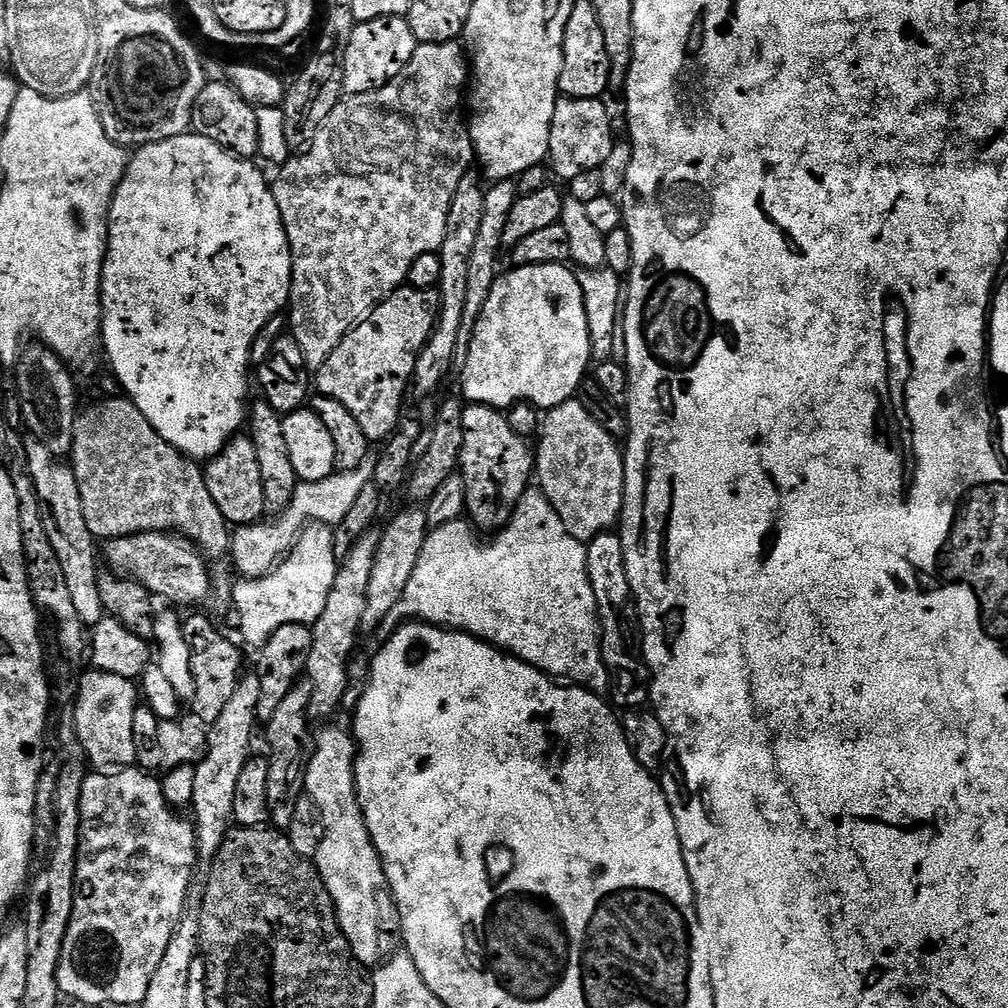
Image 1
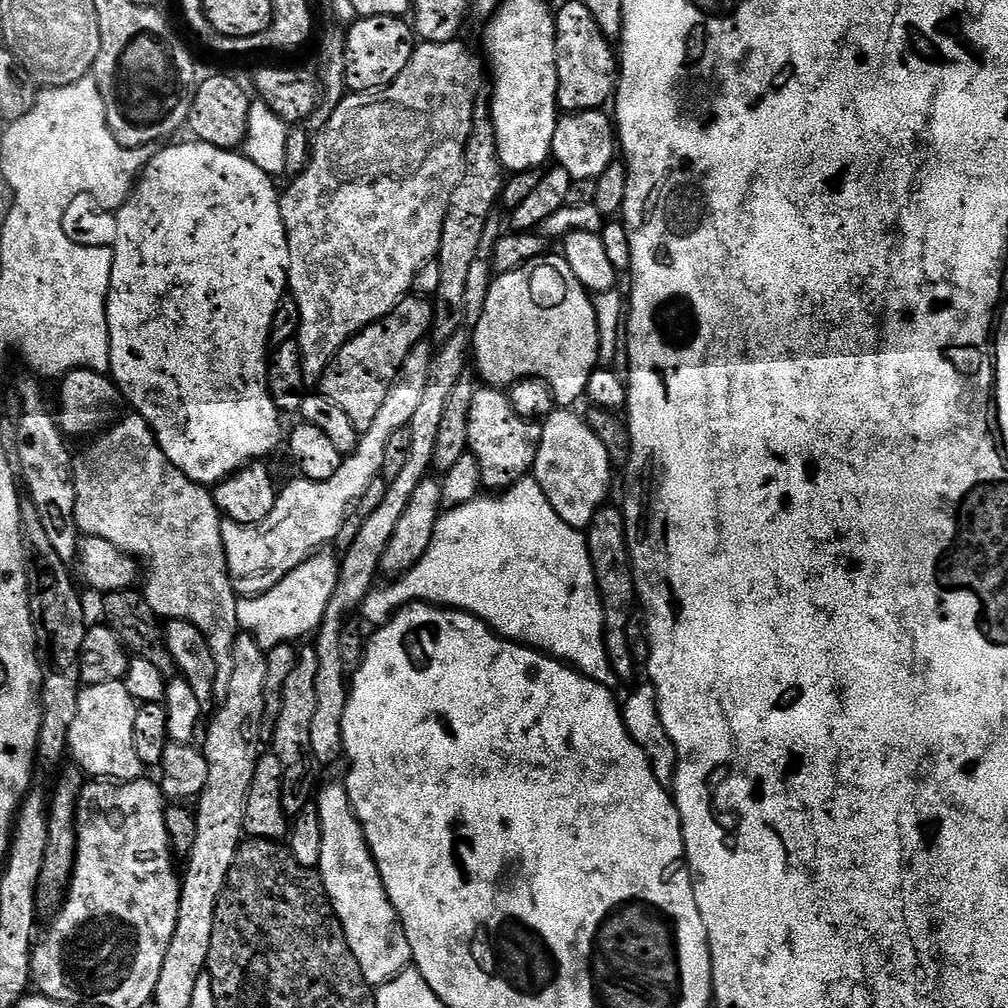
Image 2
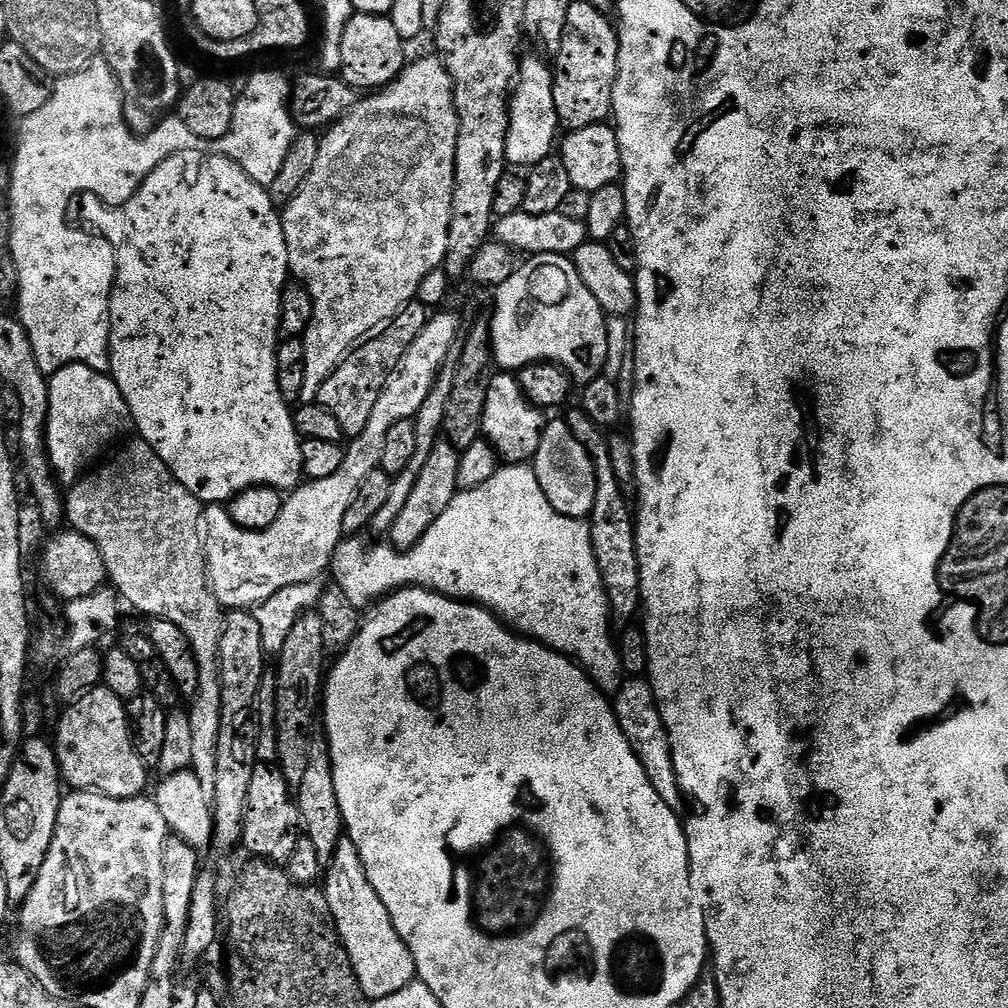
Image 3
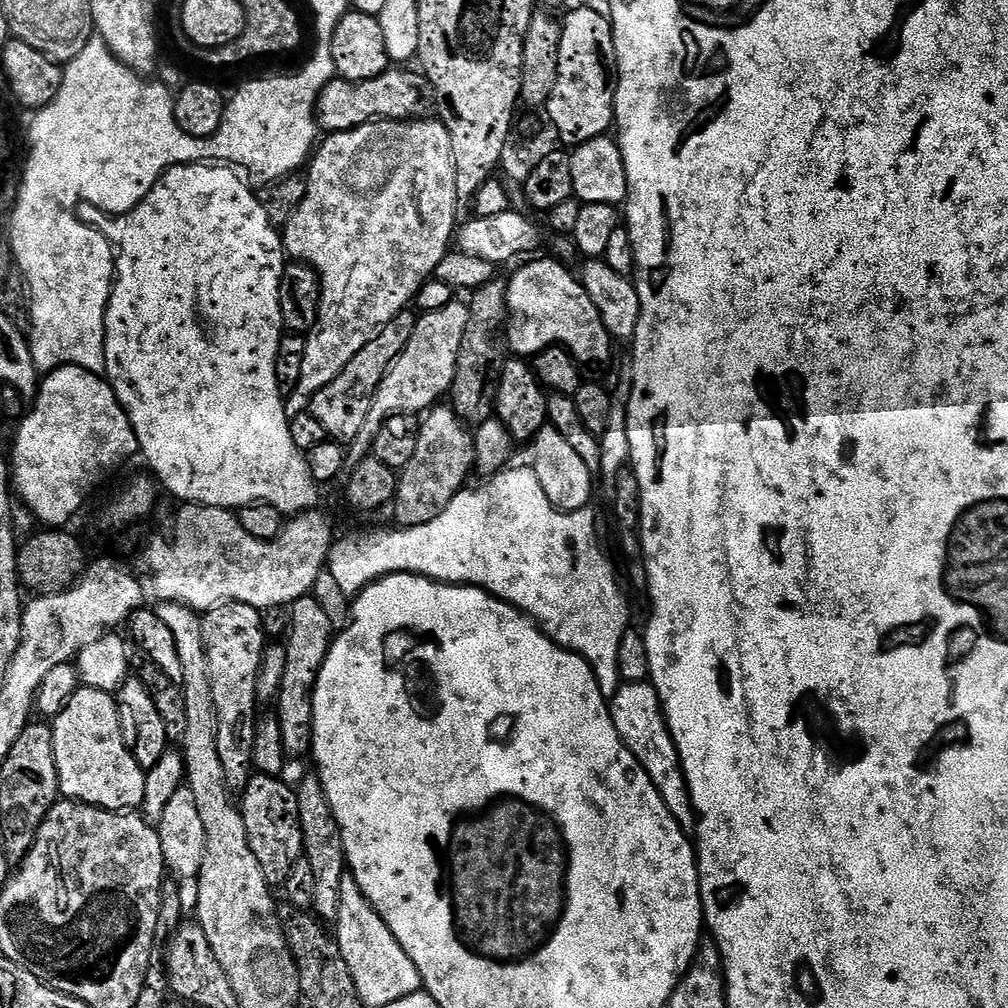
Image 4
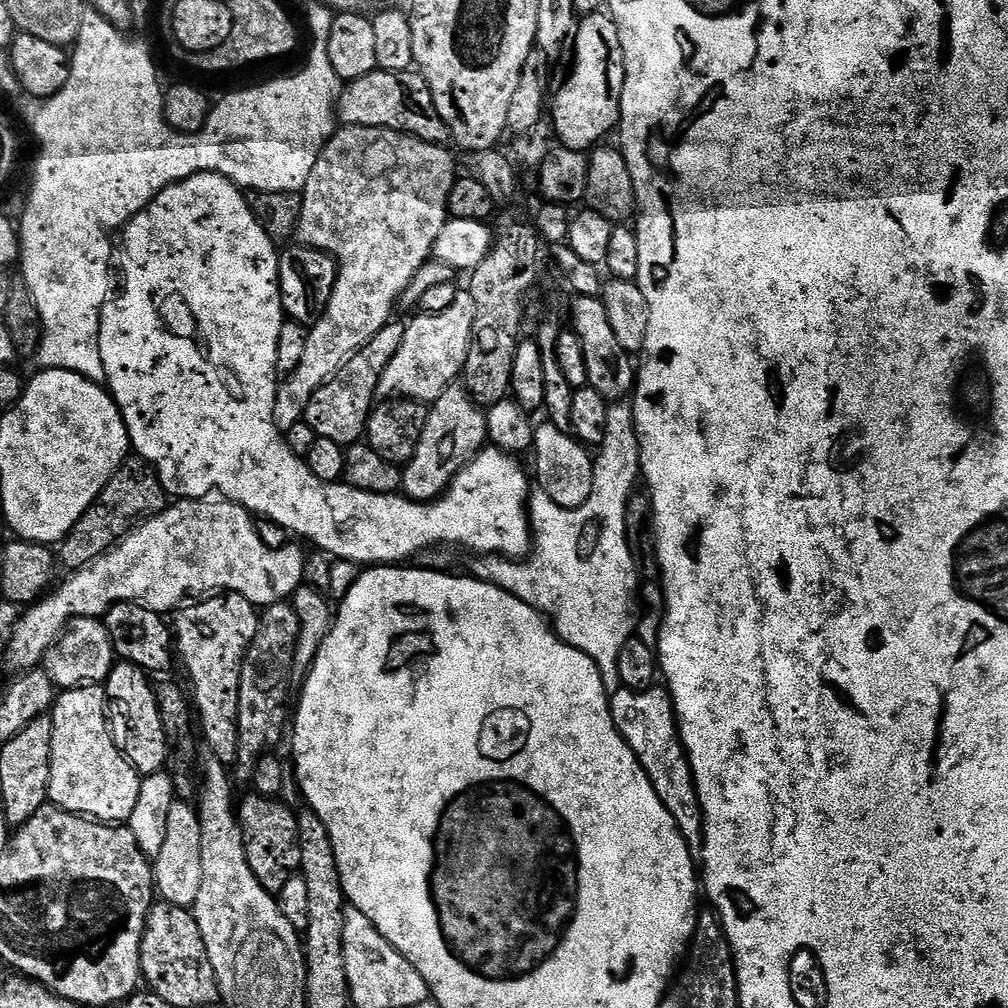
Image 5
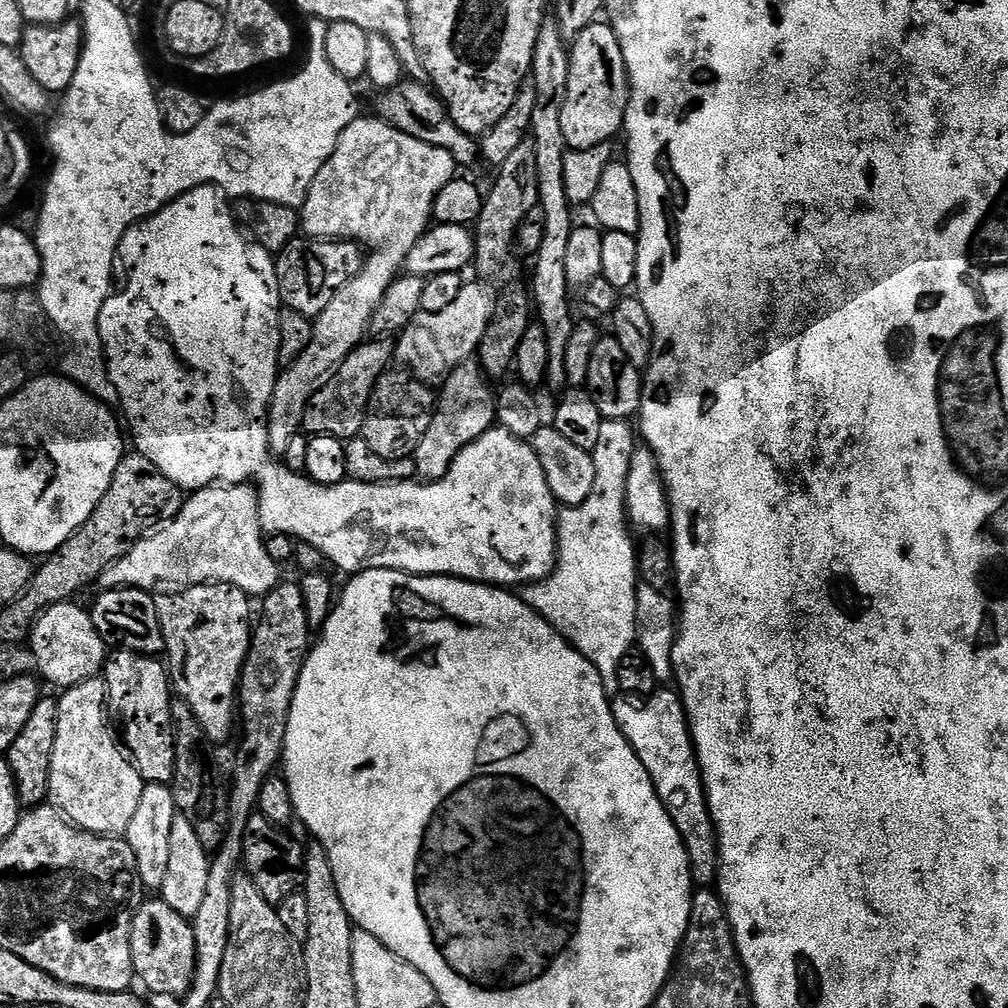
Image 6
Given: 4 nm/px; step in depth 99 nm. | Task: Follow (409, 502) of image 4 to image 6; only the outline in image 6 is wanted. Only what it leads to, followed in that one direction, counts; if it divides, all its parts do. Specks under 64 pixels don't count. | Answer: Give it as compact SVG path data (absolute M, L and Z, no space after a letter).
M475 359L459 364L438 392L436 413L430 422L430 430L418 442L415 454L416 476L421 481L440 480L450 470L454 458L466 450L479 436L486 434L496 424L496 396L489 377Z

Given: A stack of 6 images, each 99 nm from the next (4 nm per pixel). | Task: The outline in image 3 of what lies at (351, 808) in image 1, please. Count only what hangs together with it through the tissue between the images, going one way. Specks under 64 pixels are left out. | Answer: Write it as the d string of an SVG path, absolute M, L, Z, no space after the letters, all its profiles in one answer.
M343 838L338 842L338 850L334 850L332 861L326 866L322 891L330 906L340 941L350 954L354 974L369 1001L398 994L398 990L417 979L414 958L402 942L398 930L394 930L394 922L386 906L382 906L382 898L378 898L374 886L370 886L370 878L366 878L362 858L352 840Z

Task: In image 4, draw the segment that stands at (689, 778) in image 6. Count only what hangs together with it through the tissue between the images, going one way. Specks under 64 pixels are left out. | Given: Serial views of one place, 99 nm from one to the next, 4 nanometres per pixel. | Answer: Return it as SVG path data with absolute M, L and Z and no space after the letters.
M651 683L626 684L610 698L612 721L622 738L622 742L636 755L638 762L650 774L650 782L660 791L662 802L674 814L674 818L685 830L695 829L698 823L696 808L692 805L692 795L684 777L684 767L676 749L674 738L668 729L664 717L664 708L660 704L660 695Z

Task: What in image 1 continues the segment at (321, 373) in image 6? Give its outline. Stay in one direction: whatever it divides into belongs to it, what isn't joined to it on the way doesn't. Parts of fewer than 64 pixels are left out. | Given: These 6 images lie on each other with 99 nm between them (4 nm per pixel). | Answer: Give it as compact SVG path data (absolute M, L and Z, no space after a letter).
M457 41L442 42L441 44L417 44L414 58L386 86L374 90L370 94L357 96L345 95L336 106L326 122L317 132L317 136L299 154L293 155L284 164L279 165L280 172L274 176L272 193L278 202L280 217L286 230L286 238L292 255L292 294L290 307L286 312L286 324L290 334L302 346L302 358L306 358L309 373L314 374L338 350L342 338L350 334L370 315L390 293L396 291L408 279L410 266L414 266L418 254L427 252L439 253L442 238L446 238L446 218L450 214L450 202L454 202L454 194L458 190L458 182L473 167L474 153L472 139L468 133L466 119L466 89L470 84L470 64L466 52Z

